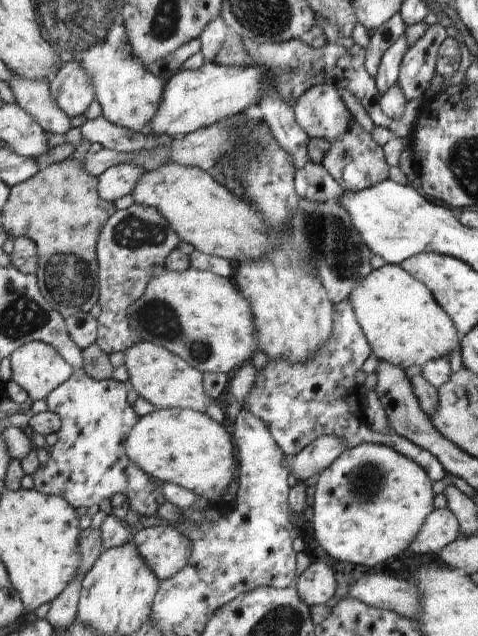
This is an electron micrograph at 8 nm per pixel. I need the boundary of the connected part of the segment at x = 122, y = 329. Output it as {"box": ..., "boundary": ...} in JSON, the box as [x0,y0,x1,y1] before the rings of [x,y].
{"box":[96,203,181,355],"boundary":[[[133,203],[131,207],[116,210],[99,233],[96,244],[97,283],[101,315],[98,319],[98,347],[107,355],[126,352],[140,342],[129,323],[129,308],[146,294],[149,282],[164,273],[166,258],[178,248],[181,239],[157,209]]]}

